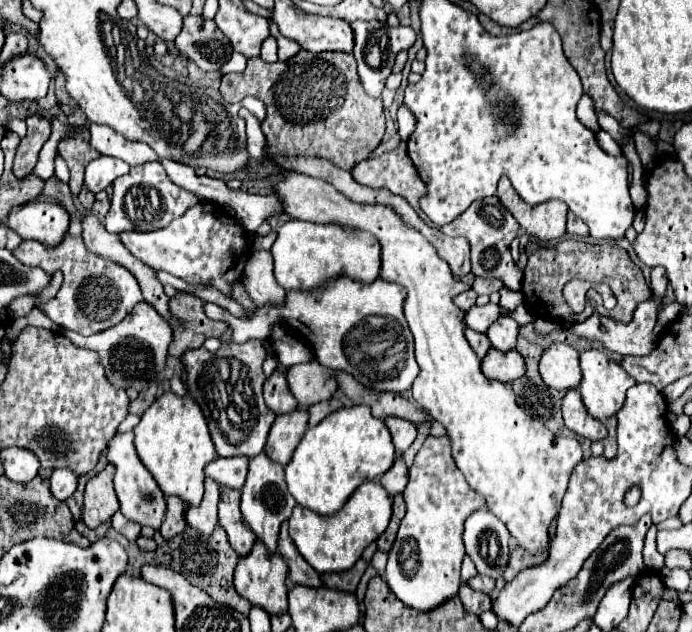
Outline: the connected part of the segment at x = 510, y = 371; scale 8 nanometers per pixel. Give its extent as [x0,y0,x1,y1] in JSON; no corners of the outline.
[481,349,525,383]

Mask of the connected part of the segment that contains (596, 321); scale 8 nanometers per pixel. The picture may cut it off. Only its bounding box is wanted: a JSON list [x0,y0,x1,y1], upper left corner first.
[571,267,669,355]

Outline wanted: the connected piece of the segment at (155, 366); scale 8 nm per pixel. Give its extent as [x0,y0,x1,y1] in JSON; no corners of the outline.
[65,303,173,391]

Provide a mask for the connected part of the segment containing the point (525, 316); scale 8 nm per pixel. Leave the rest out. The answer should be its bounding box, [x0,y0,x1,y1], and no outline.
[501,305,535,325]

